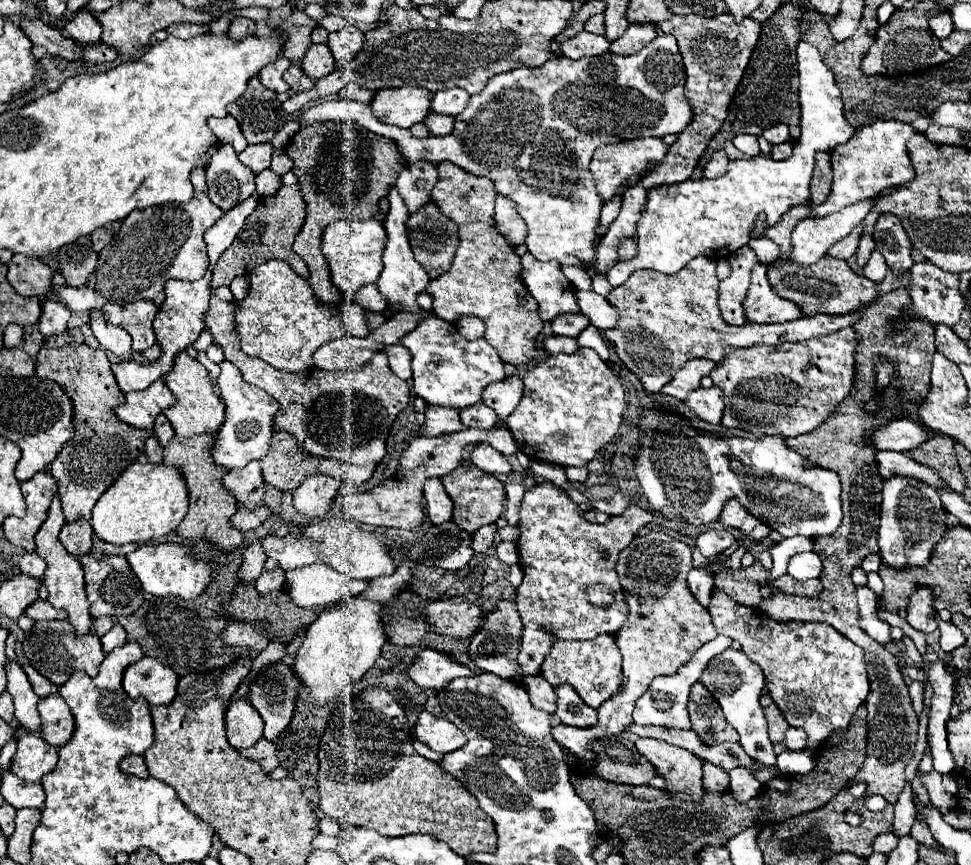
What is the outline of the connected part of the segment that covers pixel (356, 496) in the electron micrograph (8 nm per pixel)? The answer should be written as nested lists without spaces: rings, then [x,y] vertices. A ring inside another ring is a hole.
[[[466,429],[464,433],[452,433],[452,435],[440,435],[440,437],[416,437],[410,441],[408,449],[404,451],[404,455],[400,459],[400,469],[396,473],[398,483],[386,483],[382,487],[380,497],[384,501],[376,501],[376,489],[370,493],[352,493],[352,495],[348,495],[344,511],[360,523],[416,531],[426,517],[424,515],[424,497],[422,497],[424,481],[430,477],[444,477],[444,475],[452,473],[458,467],[458,463],[462,461],[462,449],[466,445],[476,445],[480,441],[492,443],[492,447],[498,449],[502,455],[516,453],[516,443],[512,439],[512,433],[508,433],[508,429],[498,429],[498,431]]]

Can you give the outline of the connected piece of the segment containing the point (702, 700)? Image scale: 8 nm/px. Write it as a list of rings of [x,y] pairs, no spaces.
[[[700,683],[692,687],[688,711],[690,711],[692,731],[698,733],[702,743],[706,745],[718,745],[724,741],[738,743],[736,731],[724,721],[720,705],[716,705],[714,697],[708,695],[708,689],[704,689]]]

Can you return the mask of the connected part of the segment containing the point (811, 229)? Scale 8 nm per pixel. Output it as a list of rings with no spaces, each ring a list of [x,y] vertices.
[[[874,199],[860,201],[832,213],[824,219],[802,219],[792,231],[792,261],[798,265],[812,265],[824,257],[836,241],[844,239],[852,227],[856,227],[868,211],[874,207]]]

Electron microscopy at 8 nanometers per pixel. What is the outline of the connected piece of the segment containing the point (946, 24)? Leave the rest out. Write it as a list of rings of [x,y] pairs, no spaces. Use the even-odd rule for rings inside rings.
[[[938,13],[938,15],[930,17],[928,25],[930,25],[932,33],[934,33],[938,39],[946,39],[946,37],[952,33],[952,29],[954,29],[952,17],[948,17],[948,13]]]

